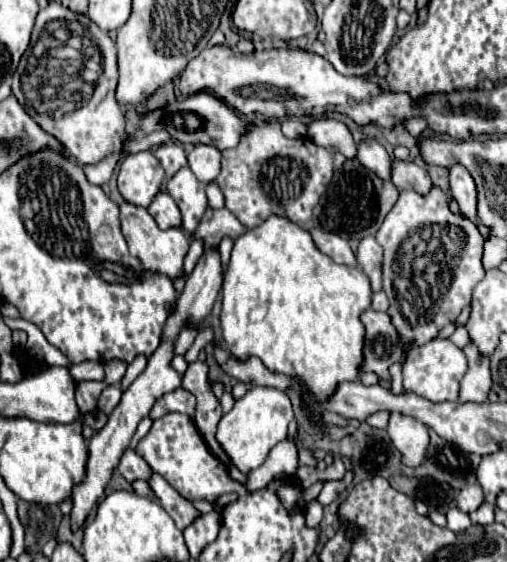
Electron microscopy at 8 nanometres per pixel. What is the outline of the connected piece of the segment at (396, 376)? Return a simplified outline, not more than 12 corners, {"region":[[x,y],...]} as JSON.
{"region":[[403,358],[389,368],[391,372],[391,392],[403,394]]}

